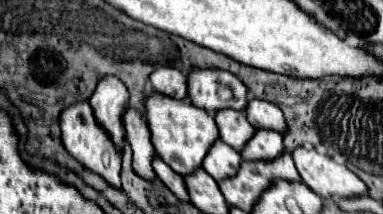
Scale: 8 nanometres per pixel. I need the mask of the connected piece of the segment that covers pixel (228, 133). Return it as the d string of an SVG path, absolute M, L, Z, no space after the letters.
M217 112L215 120L219 124L219 134L225 144L235 148L237 152L243 150L243 146L255 136L255 128L247 122L245 112Z

